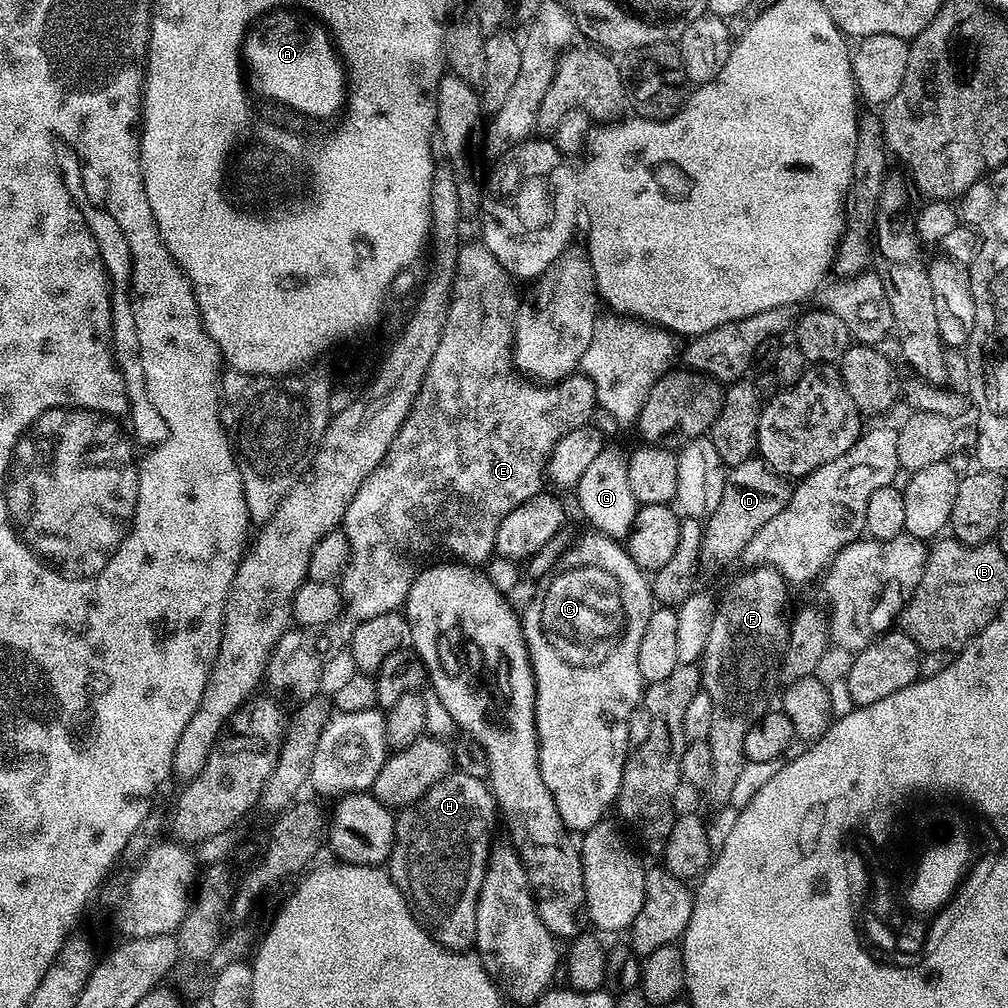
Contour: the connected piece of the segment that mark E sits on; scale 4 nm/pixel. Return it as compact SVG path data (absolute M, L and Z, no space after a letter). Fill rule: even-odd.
M464 242L459 245L456 253L456 275L452 277L452 287L447 297L448 312L444 316L442 338L438 341L438 351L434 354L434 359L430 361L430 370L426 370L426 378L414 398L410 414L406 422L402 422L390 450L386 450L386 458L382 458L382 462L370 474L370 478L362 482L358 494L354 494L344 515L342 531L349 540L351 558L348 567L344 569L338 587L342 593L343 603L346 605L346 614L348 610L348 616L352 622L403 609L414 579L412 556L422 555L427 548L432 548L435 544L441 544L446 551L456 555L453 557L457 561L466 564L480 566L491 560L496 551L498 526L502 526L502 518L506 518L506 514L510 514L514 506L522 506L522 502L534 498L541 492L546 484L548 460L551 459L552 451L558 446L558 442L566 438L566 434L581 431L589 423L587 420L591 418L592 411L597 411L594 382L590 377L573 374L567 376L565 380L537 382L518 371L512 358L512 326L516 318L516 311L520 309L521 297L516 296L516 288L512 283L514 283L513 277L500 265L498 258L490 254L490 250L484 243L467 244Z

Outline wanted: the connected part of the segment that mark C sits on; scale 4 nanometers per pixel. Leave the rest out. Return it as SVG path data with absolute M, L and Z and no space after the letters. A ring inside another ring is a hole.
M603 534L584 536L573 543L568 551L556 561L554 571L547 577L546 582L537 587L534 598L528 608L523 609L522 623L524 626L524 641L528 647L528 657L532 659L532 676L536 680L536 738L540 741L540 769L542 782L550 790L554 798L554 806L558 806L558 814L565 828L569 830L587 830L603 821L604 811L615 805L616 795L620 789L624 762L630 755L628 748L628 723L632 720L632 711L642 704L645 682L638 670L638 645L642 642L642 634L646 631L646 622L654 607L654 599L647 575L637 566L623 543L612 540Z

